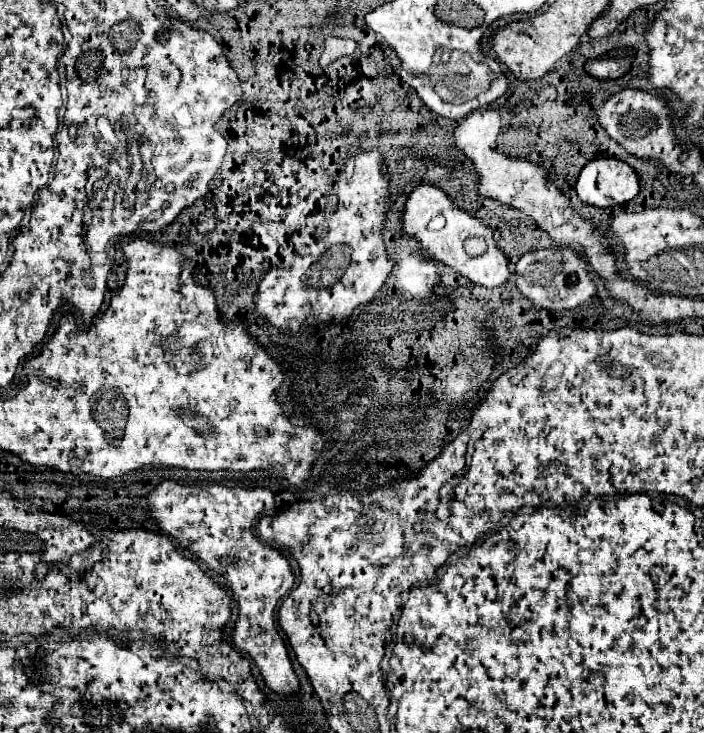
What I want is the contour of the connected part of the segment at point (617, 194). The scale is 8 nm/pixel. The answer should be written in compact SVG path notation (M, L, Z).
M619 159L589 161L577 177L577 195L595 207L623 205L639 193L639 179L633 167Z

